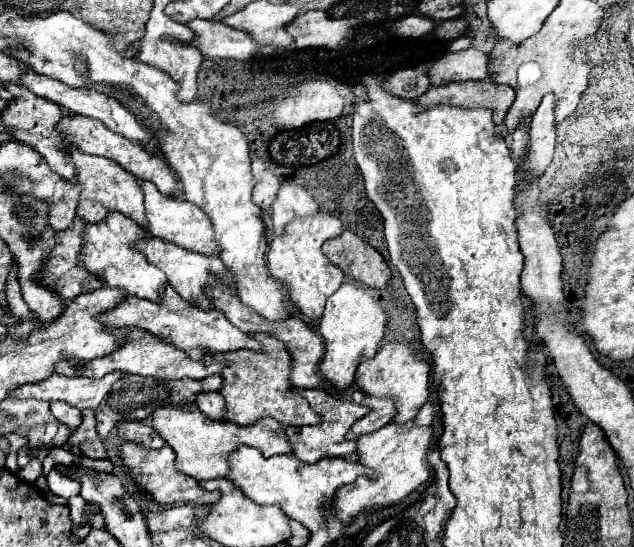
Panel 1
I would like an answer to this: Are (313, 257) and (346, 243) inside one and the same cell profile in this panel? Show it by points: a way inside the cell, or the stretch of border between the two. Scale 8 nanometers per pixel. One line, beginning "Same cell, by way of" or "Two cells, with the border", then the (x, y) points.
Two cells, with the border (345, 230), (339, 237), (326, 241), (322, 245), (322, 251), (336, 267), (341, 269), (341, 272), (344, 272), (346, 281)

